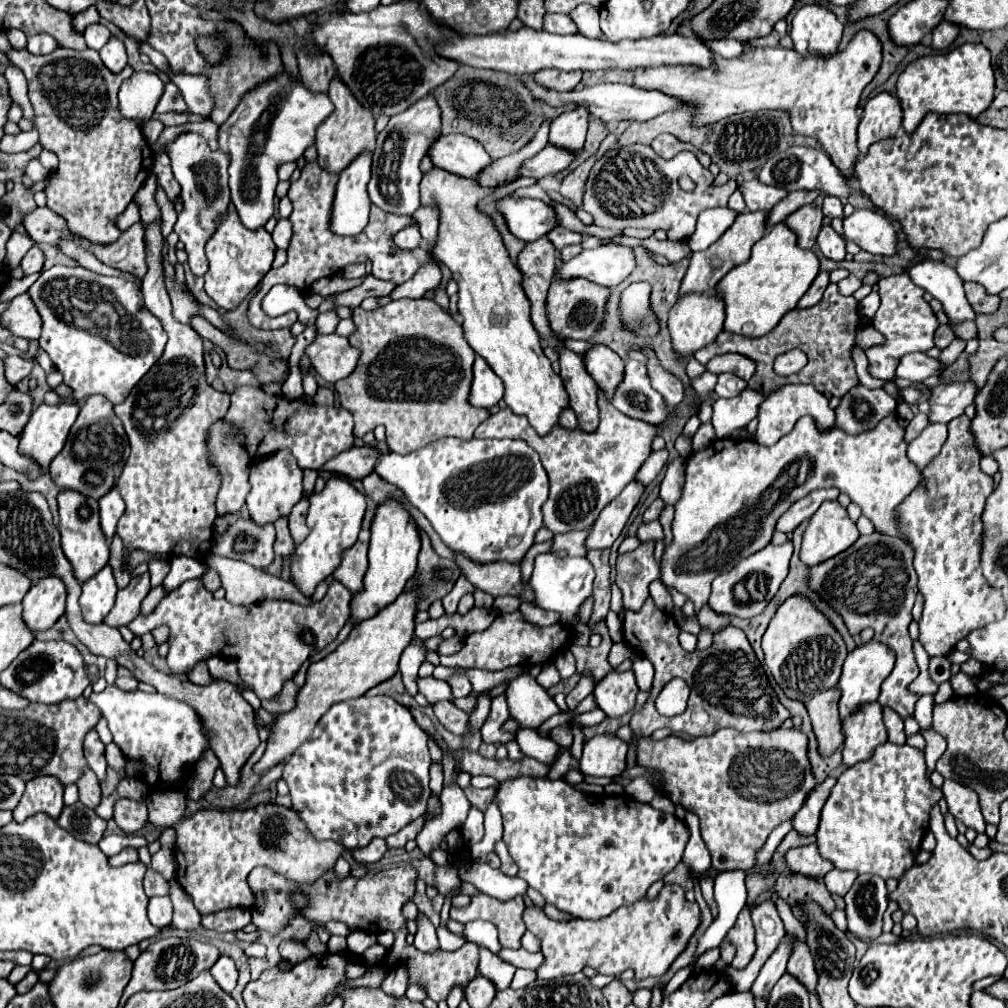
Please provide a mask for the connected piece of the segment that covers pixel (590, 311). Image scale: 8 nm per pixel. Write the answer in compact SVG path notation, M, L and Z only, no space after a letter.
M553 276L551 288L549 288L549 306L547 316L551 320L551 328L561 338L573 338L573 340L587 340L601 324L605 316L605 302L607 302L609 290L589 282L587 278L567 278L559 280L559 276Z

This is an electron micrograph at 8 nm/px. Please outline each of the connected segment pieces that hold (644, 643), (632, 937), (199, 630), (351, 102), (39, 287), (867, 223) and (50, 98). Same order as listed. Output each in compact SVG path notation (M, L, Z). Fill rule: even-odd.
M649 596L641 610L625 612L623 620L623 640L637 648L645 658L651 660L655 666L655 682L649 692L647 702L631 716L629 726L637 736L651 736L653 730L669 728L671 732L687 732L691 736L707 736L721 728L735 728L739 732L753 732L753 730L773 730L779 728L789 712L777 700L773 688L769 686L767 674L759 664L747 636L743 630L735 626L725 626L713 636L713 644L707 650L687 652L679 644L679 628L669 612L663 612L655 606L653 598ZM675 676L683 676L689 684L691 694L687 702L687 710L677 716L661 716L653 702L661 688Z
M665 886L659 894L657 900L649 902L647 898L627 906L627 908L617 908L611 916L601 918L601 920L571 920L571 922L557 922L551 920L543 914L543 910L539 910L537 906L527 908L523 914L525 926L529 932L533 932L539 942L541 942L541 952L545 956L545 964L541 964L537 968L537 976L539 980L553 980L559 976L567 976L567 974L575 974L581 972L583 966L591 966L597 974L607 974L607 976L621 976L627 968L631 968L635 972L637 980L655 976L661 978L665 976L665 972L671 968L671 964L677 960L677 956L681 952L685 952L691 936L695 934L697 926L701 924L701 910L697 906L697 902L687 902L685 900L685 892L681 886Z
M187 580L167 594L151 614L139 614L129 628L133 634L151 632L157 626L169 628L167 666L173 674L187 676L199 662L207 662L211 656L227 656L235 662L239 678L251 686L259 698L273 698L281 692L283 682L293 678L311 654L323 650L337 638L349 620L351 596L353 594L341 582L333 580L327 596L309 606L289 600L263 600L237 606L225 598L217 600L201 580Z
M339 74L331 80L329 96L335 104L335 112L319 126L317 134L317 152L319 152L319 166L323 166L329 172L341 172L359 152L373 150L376 145L377 132L375 130L375 118L369 110L365 110L353 92L347 88L347 84L339 78Z
M53 266L49 268L49 274L41 274L37 278L37 282L29 288L29 296L43 320L39 346L49 354L55 368L63 374L65 384L75 390L73 398L77 400L85 400L91 394L101 394L111 404L123 402L133 386L163 354L167 342L163 324L145 308L141 290L129 280L107 278L81 266Z
M855 210L843 220L843 234L871 254L895 254L897 236L893 226L873 210Z
M57 48L55 52L35 56L29 50L9 50L7 58L21 66L29 82L29 100L35 110L35 128L39 130L39 142L43 148L53 150L59 156L59 166L45 188L47 206L61 214L71 232L77 236L87 236L87 240L97 244L109 244L121 234L115 220L125 212L127 204L133 200L137 190L143 186L153 168L153 152L133 120L123 120L117 108L117 88L125 78L131 76L133 68L125 66L123 72L111 72L99 58L97 50L71 50Z

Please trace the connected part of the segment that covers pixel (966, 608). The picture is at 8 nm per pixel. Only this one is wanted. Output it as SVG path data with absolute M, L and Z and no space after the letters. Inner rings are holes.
M963 414L949 422L949 438L943 444L941 454L923 470L925 482L915 488L907 500L897 506L897 522L903 540L907 540L915 550L915 570L919 574L919 592L925 596L923 616L919 620L919 642L929 652L929 656L947 656L953 646L967 636L967 632L987 626L989 622L1001 620L1005 614L1005 602L999 590L991 588L981 574L979 554L981 554L981 512L987 496L995 488L995 480L983 474L979 468L979 452L975 450L973 436L969 432L971 420Z

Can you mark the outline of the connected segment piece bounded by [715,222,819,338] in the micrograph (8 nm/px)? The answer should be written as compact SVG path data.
M785 222L773 226L753 246L749 262L735 266L715 288L725 304L725 330L747 338L765 336L789 310L797 308L797 302L809 290L817 274L817 256L811 250L801 250L797 246L797 236L785 226Z

